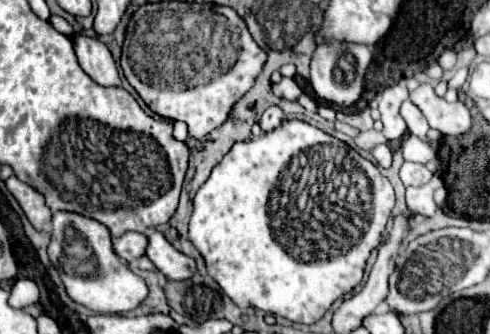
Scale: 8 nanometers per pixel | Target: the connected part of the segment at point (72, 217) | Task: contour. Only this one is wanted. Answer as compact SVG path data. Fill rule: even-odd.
M55 212L53 214L53 222L51 222L51 244L49 244L49 258L55 264L55 268L61 274L61 280L67 288L67 294L77 302L83 304L85 308L97 312L97 314L123 314L129 310L135 310L147 296L147 284L141 276L133 274L131 268L113 252L111 246L111 232L107 230L107 226L103 226L101 222L87 218L83 214L77 212Z

